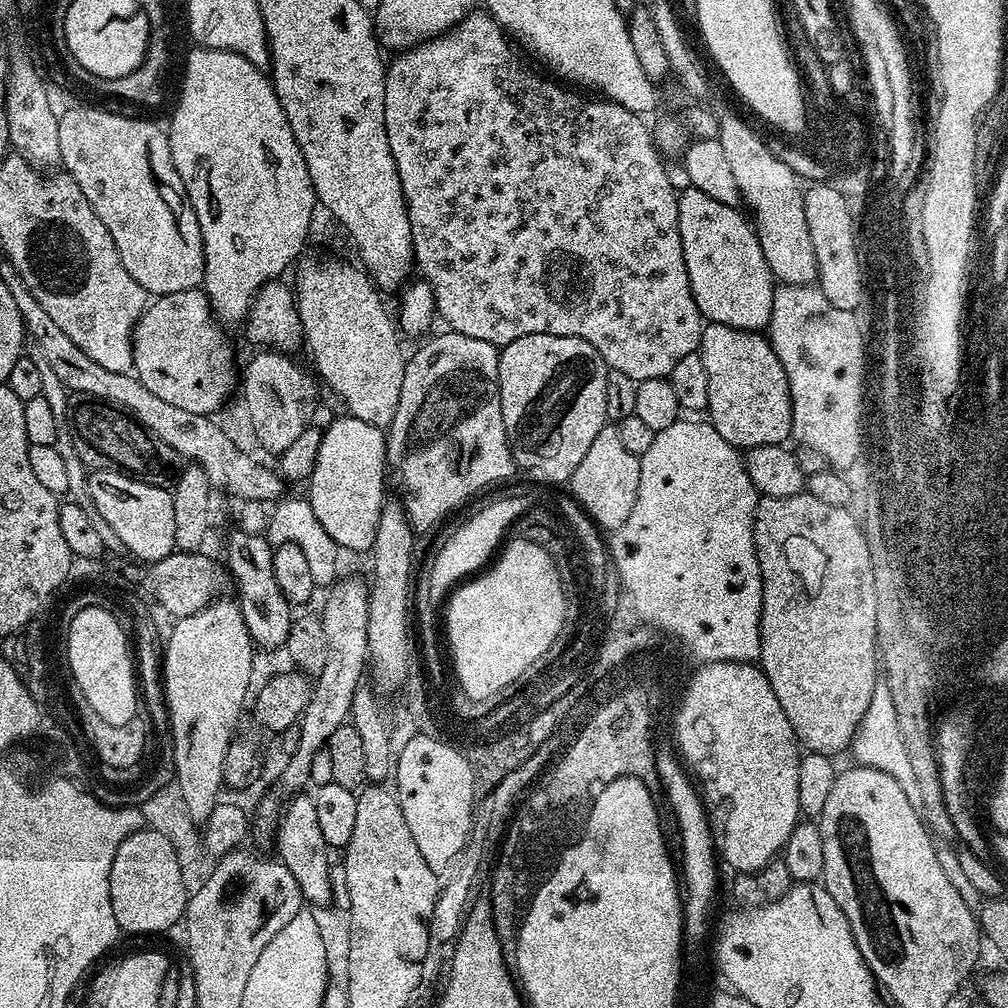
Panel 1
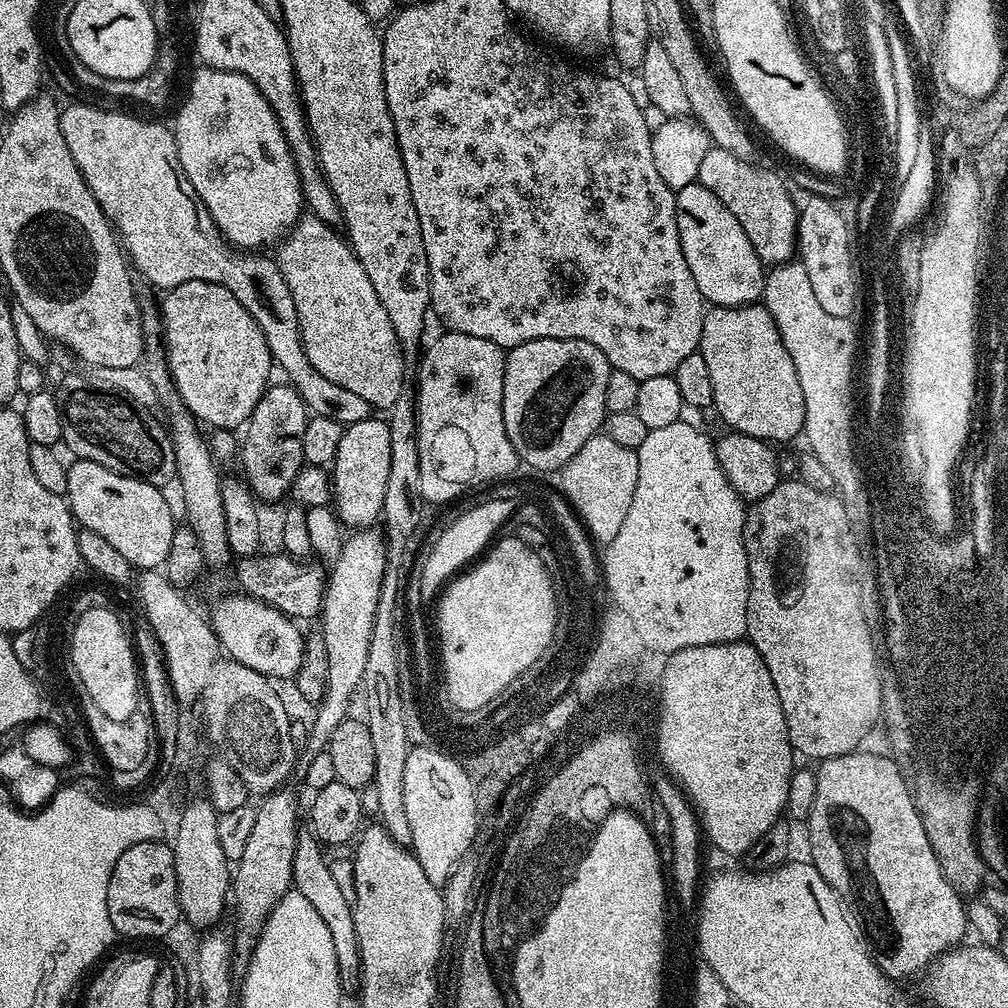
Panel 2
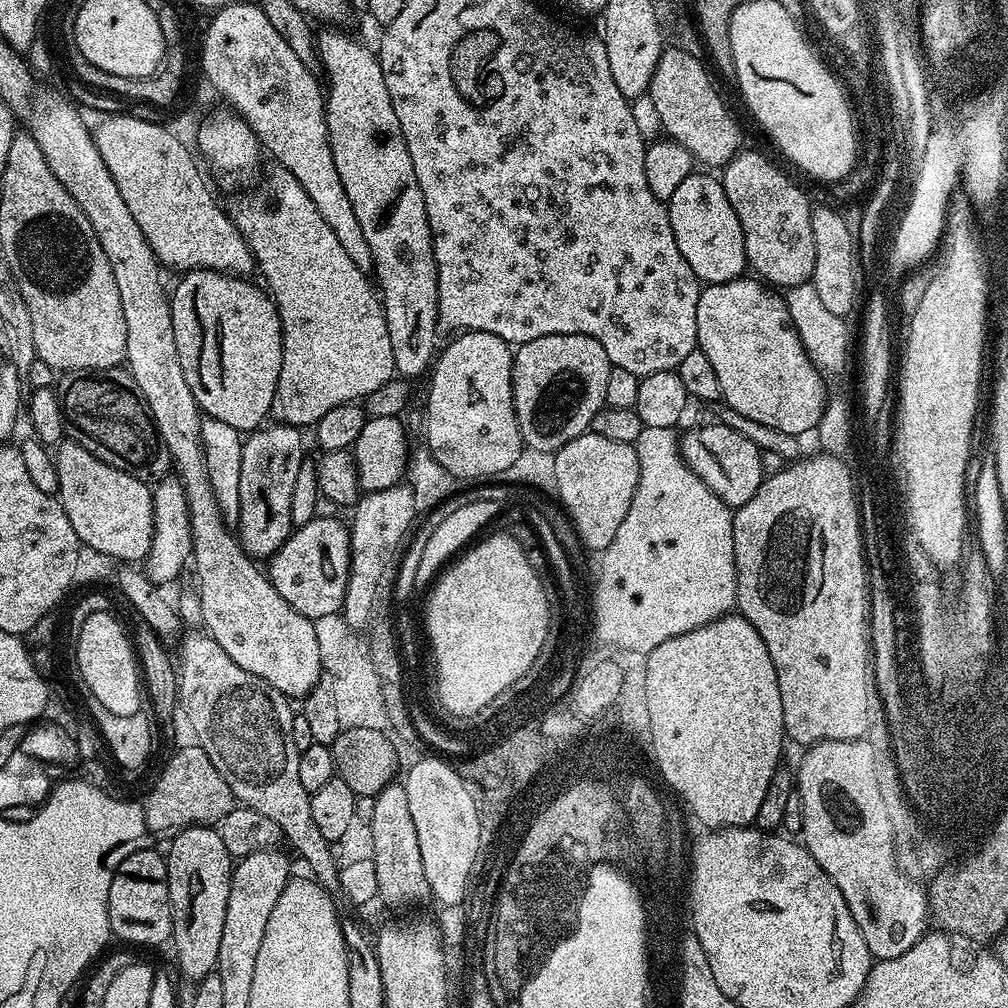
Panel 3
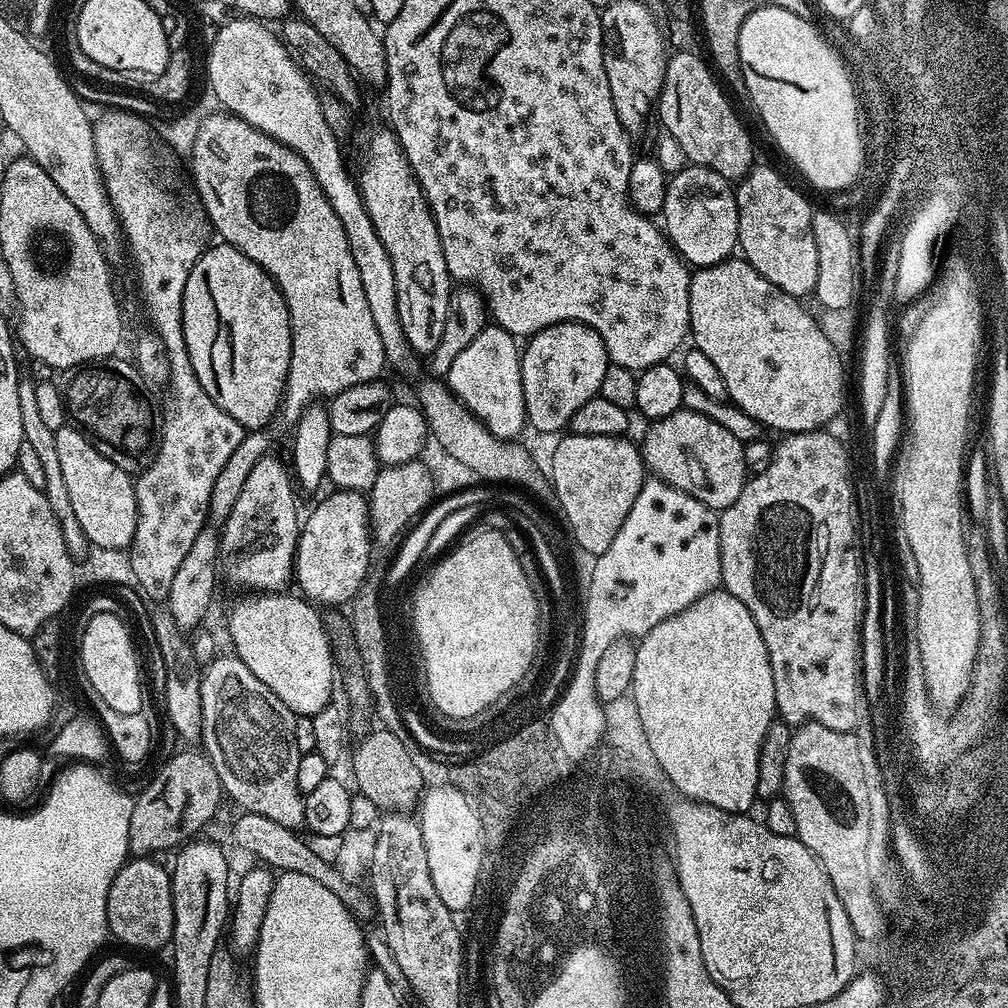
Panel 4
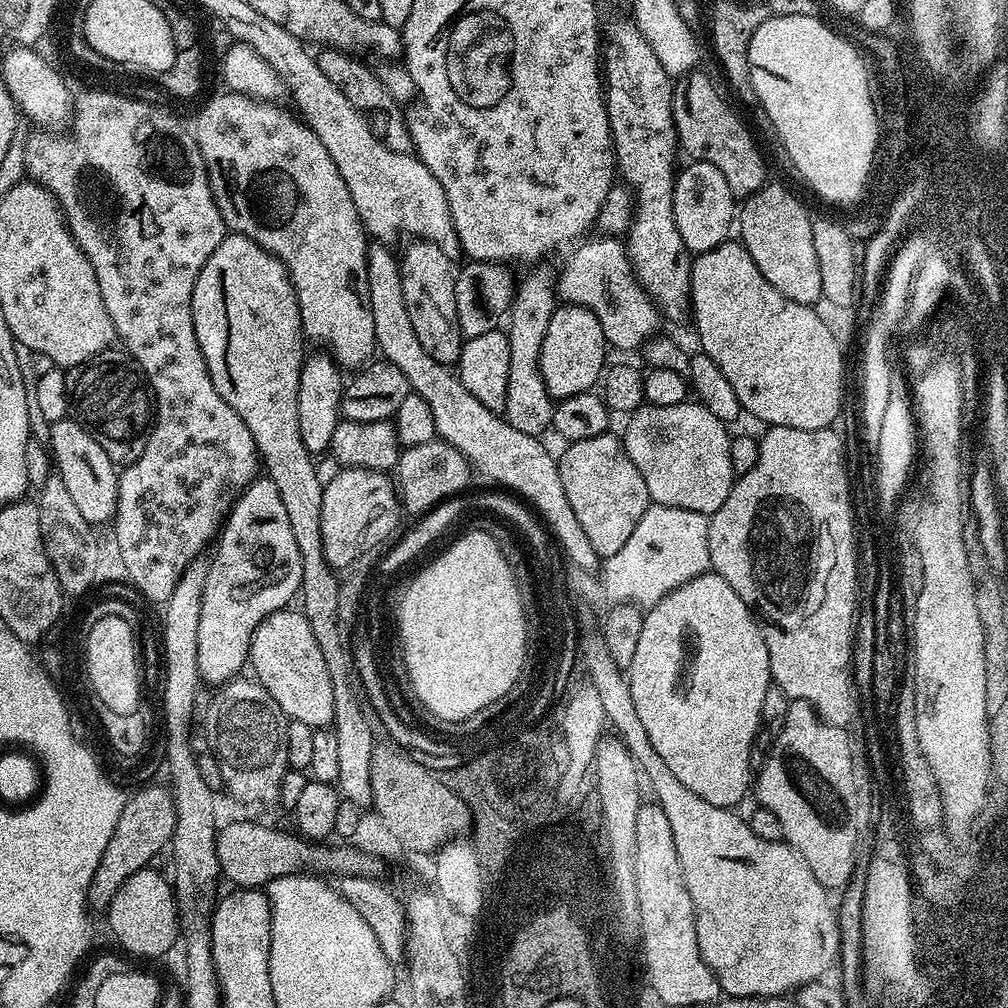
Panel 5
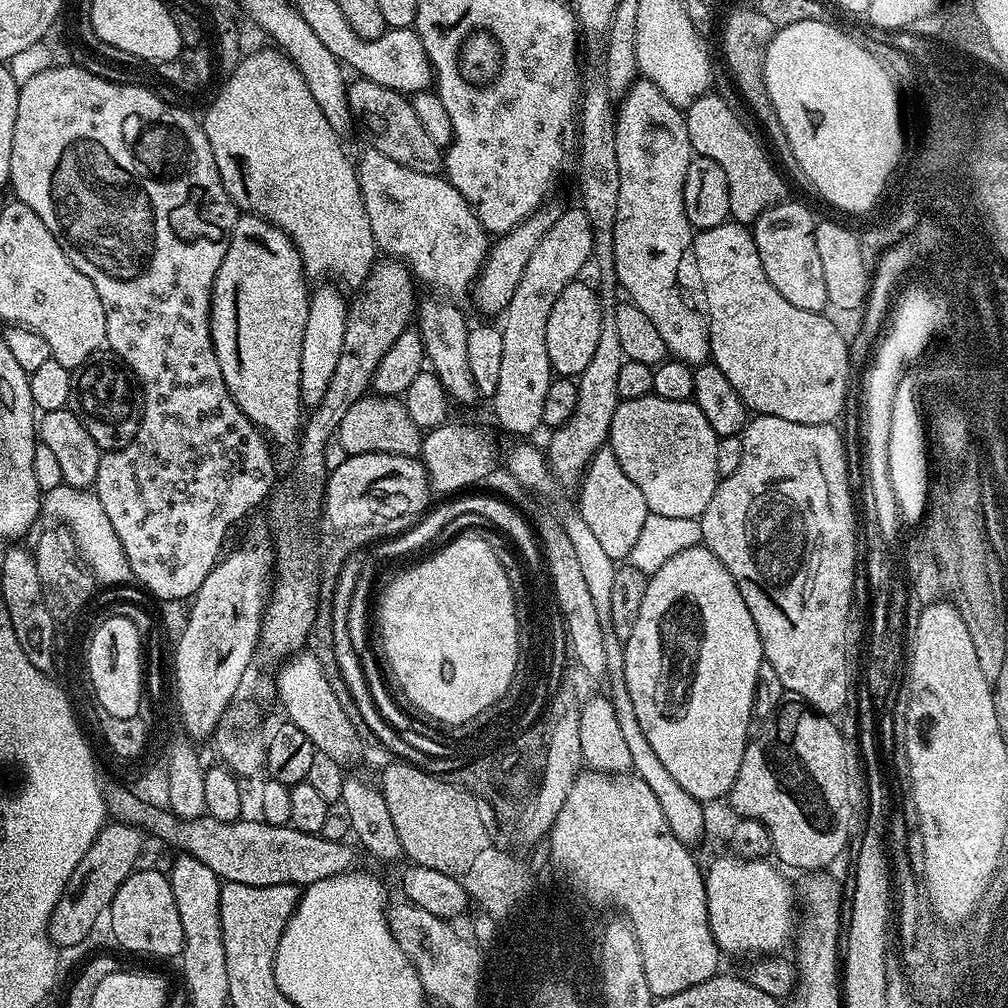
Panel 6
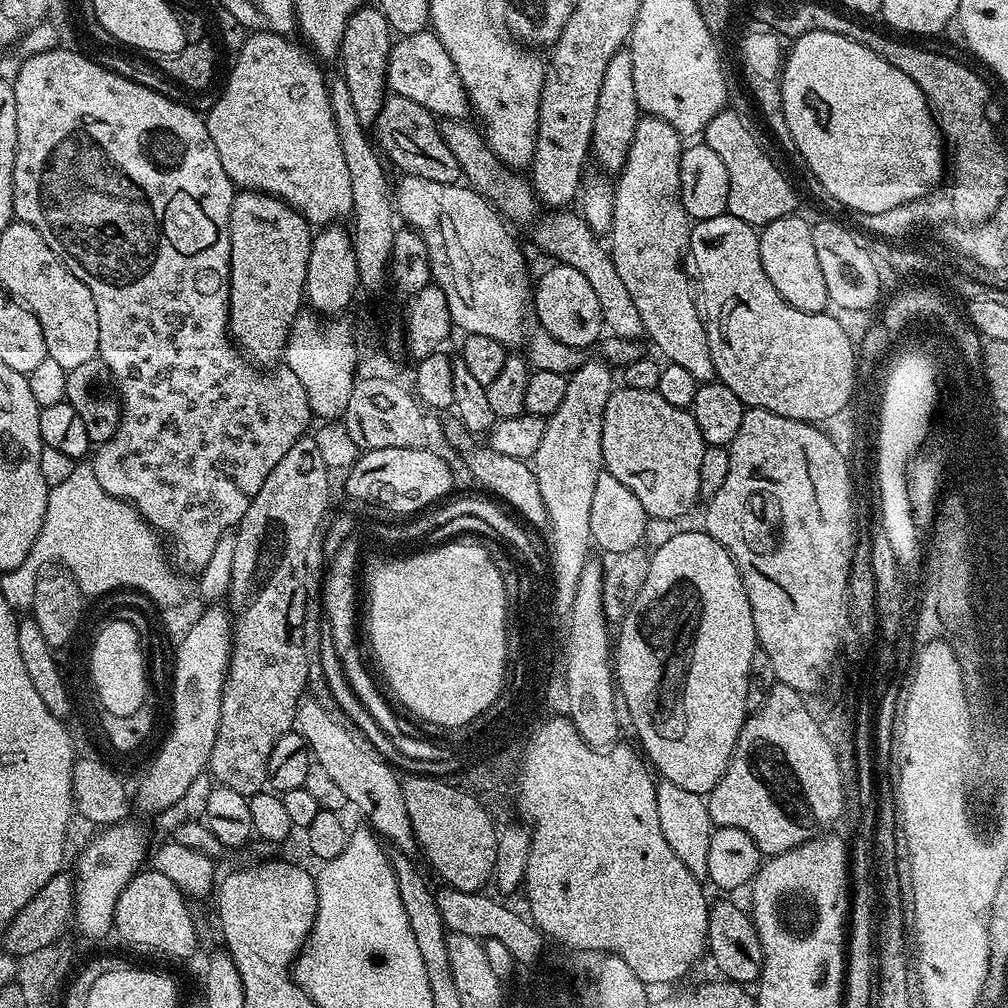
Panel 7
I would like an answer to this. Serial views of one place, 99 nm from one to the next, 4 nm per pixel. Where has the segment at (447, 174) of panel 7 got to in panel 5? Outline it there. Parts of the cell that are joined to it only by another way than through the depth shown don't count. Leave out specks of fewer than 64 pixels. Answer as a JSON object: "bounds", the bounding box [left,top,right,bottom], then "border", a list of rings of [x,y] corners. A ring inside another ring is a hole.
{"bounds":[315,47,412,152],"border":[[[321,47],[319,51],[315,53],[318,70],[322,70],[322,74],[326,74],[326,78],[330,78],[330,82],[334,82],[334,86],[338,86],[342,94],[346,94],[346,102],[350,102],[354,110],[364,113],[364,119],[372,133],[390,150],[412,152],[412,139],[405,113],[401,105],[387,93],[377,73],[372,68],[368,69],[366,65],[359,64],[355,55],[342,52],[339,48]]]}

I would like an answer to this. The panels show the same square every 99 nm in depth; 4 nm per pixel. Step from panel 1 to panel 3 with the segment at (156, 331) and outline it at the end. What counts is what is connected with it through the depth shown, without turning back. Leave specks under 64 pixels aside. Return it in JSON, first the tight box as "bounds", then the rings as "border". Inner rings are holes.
{"bounds":[170,268,284,434],"border":[[[193,268],[179,279],[176,289],[170,292],[174,342],[178,346],[182,374],[186,374],[196,404],[205,417],[226,422],[226,426],[234,426],[242,434],[251,433],[265,423],[272,411],[278,374],[282,370],[284,339],[276,303],[259,283],[251,284],[248,278],[236,274]]]}

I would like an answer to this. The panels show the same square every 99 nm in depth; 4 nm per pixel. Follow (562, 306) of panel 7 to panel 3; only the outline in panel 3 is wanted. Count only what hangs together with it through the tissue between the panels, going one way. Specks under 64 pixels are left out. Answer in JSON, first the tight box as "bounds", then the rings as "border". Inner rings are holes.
{"bounds":[512,334,612,454],"border":[[[550,334],[519,345],[512,358],[512,393],[520,436],[525,445],[555,454],[572,440],[573,433],[589,431],[594,414],[605,407],[606,378],[612,367],[606,358],[606,350],[602,350],[602,342],[586,334]]]}

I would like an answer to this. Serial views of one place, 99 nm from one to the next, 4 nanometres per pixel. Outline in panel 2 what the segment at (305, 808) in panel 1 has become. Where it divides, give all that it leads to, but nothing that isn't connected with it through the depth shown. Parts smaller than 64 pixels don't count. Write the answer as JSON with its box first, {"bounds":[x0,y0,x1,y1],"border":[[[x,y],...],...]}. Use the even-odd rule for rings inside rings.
{"bounds":[292,834,360,990],"border":[[[300,834],[296,837],[294,850],[292,884],[302,898],[307,898],[310,906],[318,910],[322,922],[326,922],[326,930],[330,930],[330,938],[334,938],[334,958],[338,962],[341,989],[352,990],[360,987],[360,951],[358,938],[354,930],[354,914],[352,913],[353,901],[348,900],[341,893],[336,879],[330,874],[329,857],[324,857],[325,849],[319,840],[311,834]]]}

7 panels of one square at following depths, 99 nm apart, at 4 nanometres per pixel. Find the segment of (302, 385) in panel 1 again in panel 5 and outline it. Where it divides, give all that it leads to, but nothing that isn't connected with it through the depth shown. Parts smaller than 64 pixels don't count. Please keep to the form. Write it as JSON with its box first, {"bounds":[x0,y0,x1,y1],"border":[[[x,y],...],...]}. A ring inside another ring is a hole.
{"bounds":[197,478,302,686],"border":[[[257,478],[235,497],[234,503],[227,509],[226,519],[218,533],[218,539],[215,541],[216,557],[209,559],[209,574],[206,577],[206,586],[202,594],[201,614],[198,621],[198,638],[197,638],[197,666],[200,671],[200,679],[205,685],[214,684],[213,686],[225,685],[228,681],[241,675],[240,667],[247,665],[250,660],[252,651],[252,635],[260,623],[270,614],[285,611],[292,599],[297,599],[302,582],[302,554],[298,554],[298,542],[294,542],[294,533],[290,531],[290,518],[286,515],[286,506],[282,506],[282,498],[278,495],[278,486],[267,478]]]}

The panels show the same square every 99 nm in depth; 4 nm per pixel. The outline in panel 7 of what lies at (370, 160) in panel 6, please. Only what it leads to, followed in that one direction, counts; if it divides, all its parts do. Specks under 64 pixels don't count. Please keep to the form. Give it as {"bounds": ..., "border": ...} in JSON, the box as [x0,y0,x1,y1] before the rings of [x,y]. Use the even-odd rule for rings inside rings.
{"bounds":[394,175,586,374],"border":[[[401,175],[400,181],[394,184],[394,208],[407,227],[412,228],[421,236],[426,242],[426,250],[428,251],[428,264],[432,268],[432,280],[442,290],[442,294],[446,294],[446,306],[450,306],[450,318],[453,325],[457,329],[461,328],[461,333],[473,336],[474,334],[486,334],[486,338],[494,338],[499,344],[503,344],[505,349],[508,350],[520,350],[520,347],[524,344],[522,349],[523,355],[526,357],[529,365],[535,371],[541,372],[542,370],[554,370],[555,372],[562,372],[565,374],[571,374],[578,370],[580,366],[586,361],[585,349],[575,348],[574,346],[566,346],[562,342],[558,342],[558,338],[554,338],[545,328],[537,327],[536,332],[528,332],[528,316],[530,320],[530,280],[528,284],[528,264],[524,261],[524,252],[520,249],[518,241],[512,237],[512,232],[507,228],[509,225],[502,219],[500,212],[475,188],[471,186],[465,186],[463,183],[457,182],[454,184],[443,184],[442,182],[426,182],[426,178],[418,178],[417,176]]]}

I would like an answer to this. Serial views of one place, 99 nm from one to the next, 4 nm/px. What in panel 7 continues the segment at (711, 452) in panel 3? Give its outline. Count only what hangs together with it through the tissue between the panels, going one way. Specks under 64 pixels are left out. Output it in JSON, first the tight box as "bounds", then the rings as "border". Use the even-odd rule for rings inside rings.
{"bounds":[602,386,705,520],"border":[[[620,386],[610,394],[602,414],[603,471],[628,487],[651,519],[676,520],[698,499],[705,447],[689,409],[670,406],[656,391]]]}

